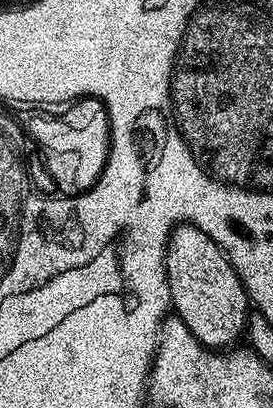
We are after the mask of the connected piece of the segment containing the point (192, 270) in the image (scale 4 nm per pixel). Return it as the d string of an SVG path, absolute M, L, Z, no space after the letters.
M179 223L170 232L170 242L166 245L166 284L170 287L170 301L173 314L206 347L215 349L230 349L235 346L237 339L241 340L246 333L246 323L250 320L252 304L250 296L244 289L236 269L228 261L221 249L200 229L196 229L190 223Z

